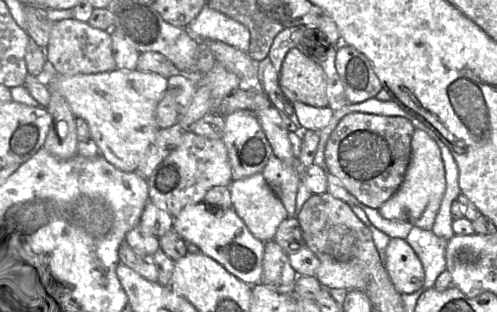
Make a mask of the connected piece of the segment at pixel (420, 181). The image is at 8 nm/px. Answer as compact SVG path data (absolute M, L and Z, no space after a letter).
M415 129L411 141L411 159L399 190L378 210L382 217L432 230L446 189L445 168L438 144L423 130Z

